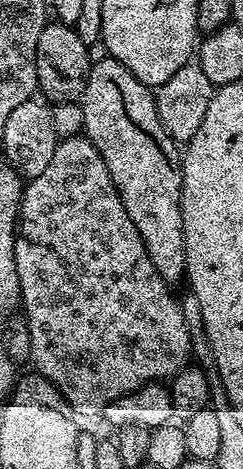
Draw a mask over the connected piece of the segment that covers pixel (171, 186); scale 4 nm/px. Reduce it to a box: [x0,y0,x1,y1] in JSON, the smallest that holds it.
[82,58,187,286]

